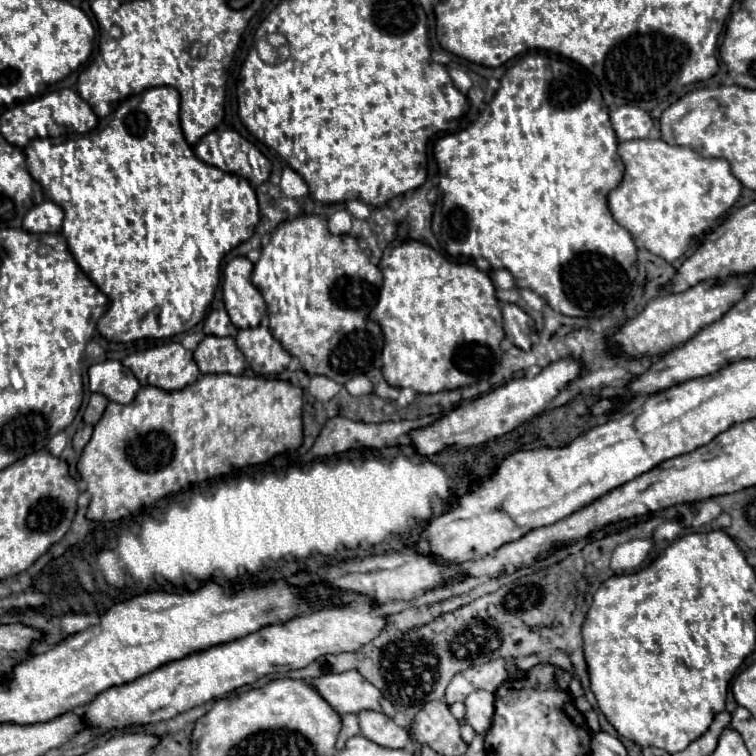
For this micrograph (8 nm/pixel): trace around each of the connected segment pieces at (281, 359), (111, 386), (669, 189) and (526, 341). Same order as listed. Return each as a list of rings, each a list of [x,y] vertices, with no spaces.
[[[267,325],[241,329],[237,347],[243,351],[247,363],[258,376],[272,376],[287,369],[291,355],[281,347],[281,343],[271,335]]]
[[[115,359],[91,365],[87,375],[91,391],[101,393],[117,403],[131,403],[141,387],[131,369],[125,369],[125,365]]]
[[[633,139],[619,143],[617,153],[625,165],[625,173],[621,183],[607,197],[609,209],[621,227],[625,227],[635,239],[639,239],[645,249],[649,249],[653,255],[663,257],[665,261],[675,261],[687,251],[693,239],[709,233],[717,225],[717,221],[733,207],[741,193],[741,183],[733,177],[729,161],[701,157],[689,147],[669,145],[661,139]]]
[[[513,303],[503,305],[505,337],[523,351],[531,349],[531,337],[529,337],[531,323],[533,323],[533,319],[519,305],[513,305]]]

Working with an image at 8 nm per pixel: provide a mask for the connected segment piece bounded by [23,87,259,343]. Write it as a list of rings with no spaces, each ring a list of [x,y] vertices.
[[[153,87],[153,89],[147,89],[139,95],[127,97],[113,111],[111,117],[101,119],[97,129],[93,129],[89,133],[83,133],[83,135],[73,133],[73,135],[59,137],[59,139],[49,139],[49,137],[47,139],[33,139],[33,145],[29,141],[29,145],[23,149],[31,177],[43,187],[45,197],[51,199],[53,203],[61,205],[63,213],[65,213],[61,233],[67,239],[67,245],[69,245],[75,261],[111,301],[109,309],[105,311],[105,315],[97,323],[99,333],[109,341],[127,343],[127,341],[137,341],[137,339],[145,339],[145,337],[167,339],[167,337],[173,337],[177,333],[183,333],[183,331],[189,331],[191,327],[195,327],[205,317],[207,307],[209,307],[209,303],[215,295],[215,289],[219,285],[219,265],[221,265],[223,255],[227,251],[231,251],[237,243],[247,241],[253,235],[253,229],[259,221],[259,205],[257,205],[257,197],[255,197],[255,191],[249,185],[249,181],[245,181],[245,177],[235,177],[233,173],[221,171],[219,167],[207,165],[193,153],[193,147],[185,141],[183,131],[181,131],[179,105],[181,105],[181,97],[179,97],[177,89]]]

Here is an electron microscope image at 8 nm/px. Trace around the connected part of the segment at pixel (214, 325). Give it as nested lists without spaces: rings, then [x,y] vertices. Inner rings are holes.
[[[215,309],[215,311],[209,311],[209,315],[205,317],[203,331],[205,331],[205,335],[219,335],[219,337],[231,335],[231,337],[235,337],[239,329],[231,323],[225,309]]]

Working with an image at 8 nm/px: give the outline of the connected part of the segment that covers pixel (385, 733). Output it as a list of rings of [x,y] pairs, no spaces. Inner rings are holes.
[[[371,709],[361,711],[359,727],[361,727],[361,735],[387,749],[401,749],[409,741],[407,729],[397,727],[393,719],[383,715],[381,711],[371,711]]]

